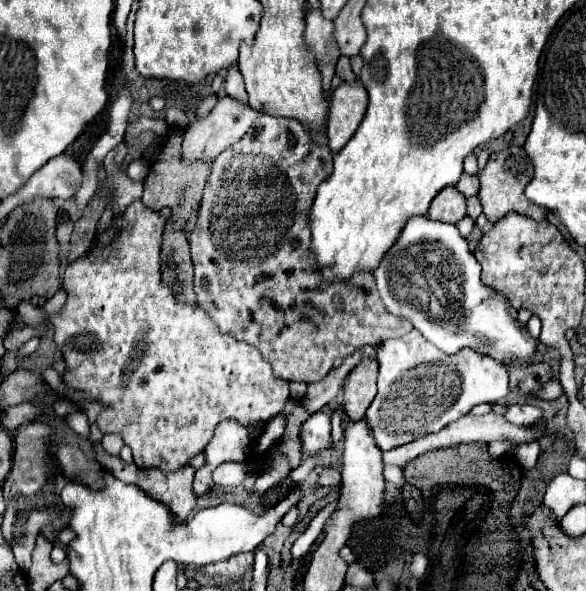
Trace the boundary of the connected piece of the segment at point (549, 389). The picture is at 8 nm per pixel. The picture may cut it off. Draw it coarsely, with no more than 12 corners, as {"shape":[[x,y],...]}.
{"shape":[[557,379],[541,385],[541,391],[533,395],[541,401],[551,401],[563,393]]}

